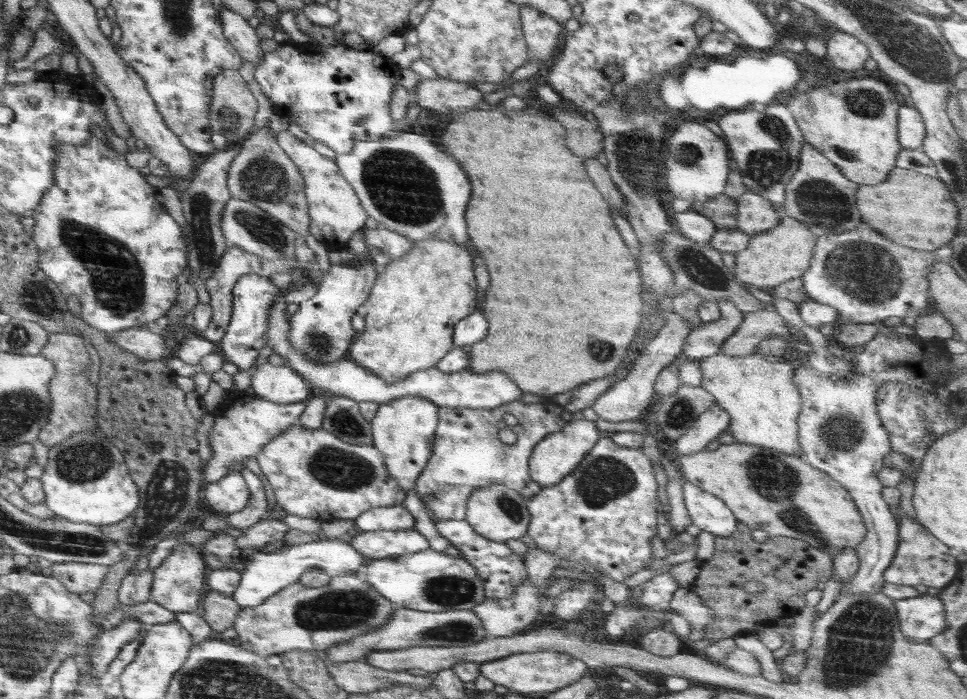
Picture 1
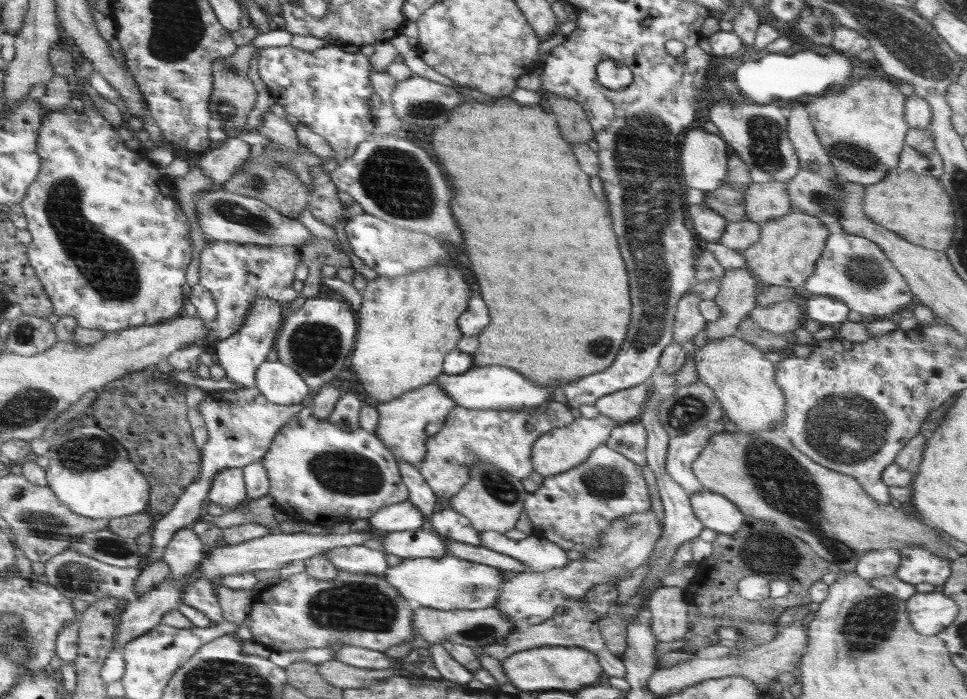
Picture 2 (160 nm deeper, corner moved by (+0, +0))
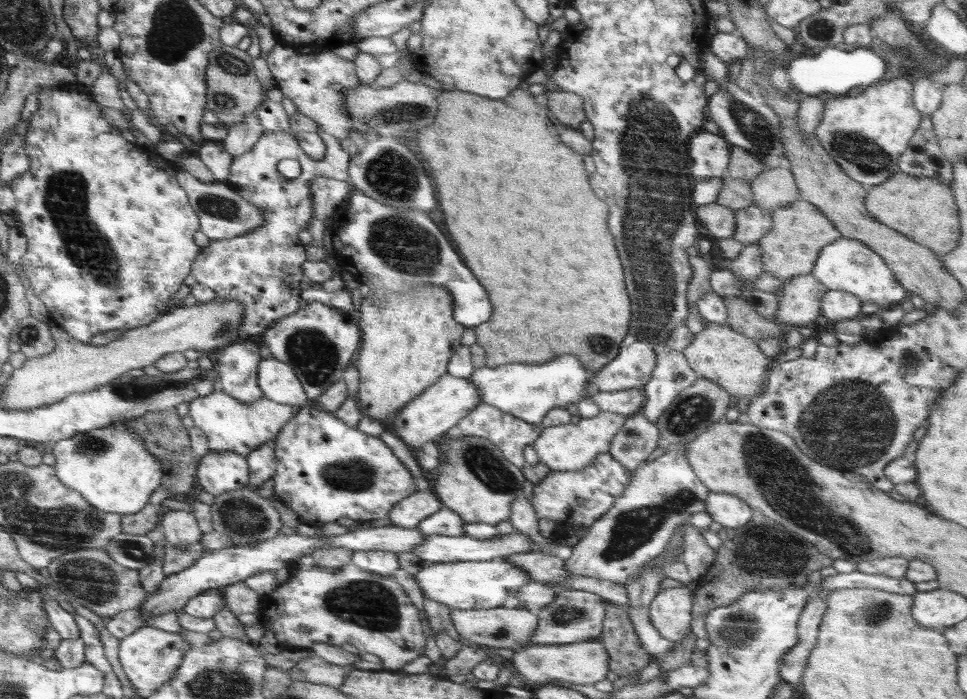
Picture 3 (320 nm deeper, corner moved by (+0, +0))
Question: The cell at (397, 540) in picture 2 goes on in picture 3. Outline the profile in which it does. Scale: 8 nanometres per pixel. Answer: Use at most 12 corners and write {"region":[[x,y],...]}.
{"region":[[523,532],[477,539],[423,534],[423,563],[502,559],[526,553]]}

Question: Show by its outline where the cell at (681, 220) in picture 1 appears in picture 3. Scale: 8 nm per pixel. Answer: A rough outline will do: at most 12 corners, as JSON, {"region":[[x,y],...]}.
{"region":[[710,203],[694,207],[710,240],[735,233],[735,211]]}

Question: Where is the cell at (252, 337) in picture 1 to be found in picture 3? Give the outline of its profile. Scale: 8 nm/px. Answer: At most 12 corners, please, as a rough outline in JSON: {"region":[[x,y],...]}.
{"region":[[260,337],[214,352],[219,388],[242,403],[262,399]]}

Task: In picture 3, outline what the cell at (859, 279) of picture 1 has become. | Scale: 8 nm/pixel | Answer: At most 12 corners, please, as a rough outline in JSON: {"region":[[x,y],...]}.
{"region":[[859,240],[822,248],[812,269],[826,290],[880,310],[909,295]]}

